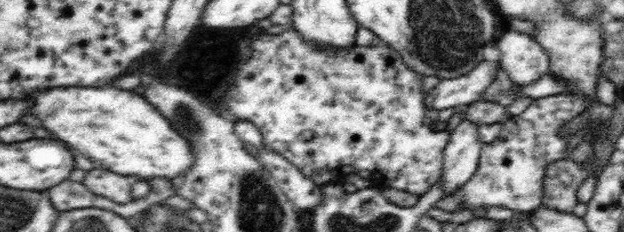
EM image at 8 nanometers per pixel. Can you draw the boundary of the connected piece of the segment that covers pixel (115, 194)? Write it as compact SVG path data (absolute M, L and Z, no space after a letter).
M91 169L85 173L85 179L83 179L85 187L89 187L93 193L109 197L120 205L133 200L130 194L133 181L135 177L121 177L105 169Z

